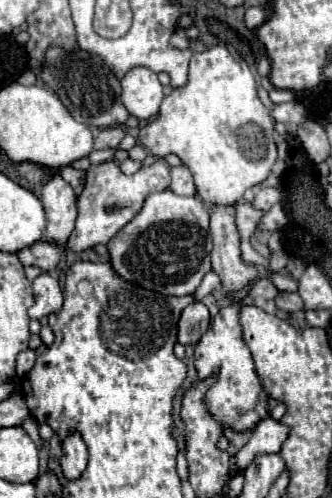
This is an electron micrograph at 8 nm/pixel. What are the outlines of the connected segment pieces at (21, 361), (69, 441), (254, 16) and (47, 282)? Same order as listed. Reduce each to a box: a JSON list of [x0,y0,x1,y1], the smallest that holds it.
[[17,349,35,379],[61,431,87,479],[245,7,265,29],[29,273,63,319]]

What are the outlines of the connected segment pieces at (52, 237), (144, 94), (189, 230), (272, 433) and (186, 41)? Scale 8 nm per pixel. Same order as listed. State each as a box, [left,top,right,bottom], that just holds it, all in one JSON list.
[[41,175,77,245],[121,67,163,121],[109,191,211,295],[237,417,289,469],[171,27,197,49]]

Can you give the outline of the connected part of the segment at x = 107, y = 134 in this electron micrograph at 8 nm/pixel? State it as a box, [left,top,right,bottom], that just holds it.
[95,127,123,149]

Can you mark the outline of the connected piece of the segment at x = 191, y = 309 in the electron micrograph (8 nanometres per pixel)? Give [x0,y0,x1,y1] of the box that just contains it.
[177,301,211,345]

